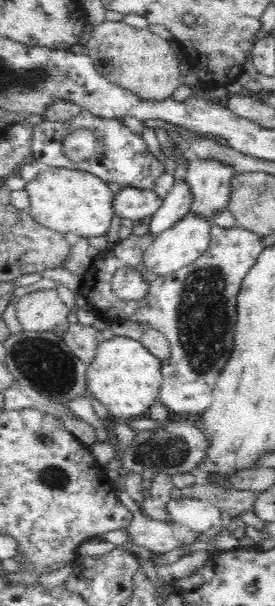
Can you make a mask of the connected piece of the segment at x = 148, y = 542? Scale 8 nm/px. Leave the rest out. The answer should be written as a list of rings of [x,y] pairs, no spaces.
[[[137,512],[135,520],[124,528],[127,538],[135,546],[143,546],[153,554],[163,554],[164,552],[173,550],[183,541],[195,541],[203,537],[189,530],[187,527],[173,524],[165,524],[163,522],[149,520],[146,515],[141,516]]]

